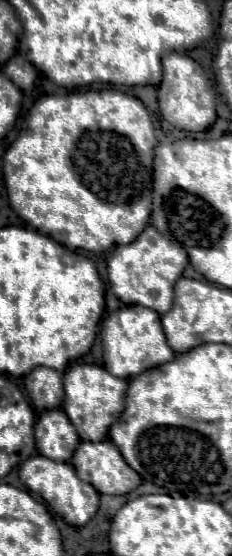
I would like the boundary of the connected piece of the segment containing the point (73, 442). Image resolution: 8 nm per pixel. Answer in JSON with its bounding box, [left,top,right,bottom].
[34,408,80,462]

